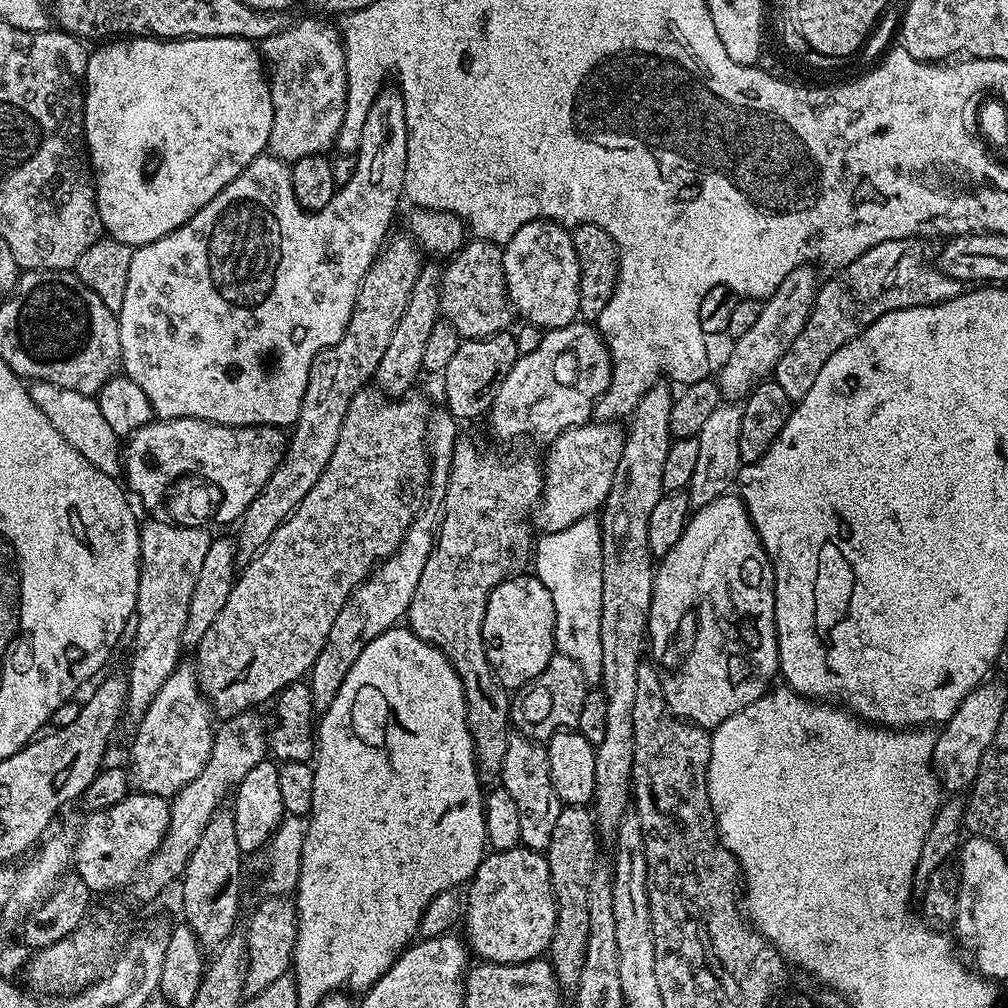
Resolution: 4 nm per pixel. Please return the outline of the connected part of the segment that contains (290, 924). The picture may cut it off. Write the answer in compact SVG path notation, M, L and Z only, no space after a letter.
M268 894L265 900L252 912L246 931L248 946L248 965L244 971L244 991L248 996L258 994L276 982L278 978L289 975L292 955L298 938L298 918L295 903L284 894Z

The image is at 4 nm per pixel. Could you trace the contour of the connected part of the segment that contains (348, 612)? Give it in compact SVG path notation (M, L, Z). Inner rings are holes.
M425 507L410 526L398 550L380 561L372 573L353 590L350 598L346 598L342 610L338 610L338 618L334 618L334 626L330 626L330 634L306 680L317 713L323 714L330 702L334 702L342 682L346 682L346 674L350 674L350 666L358 662L358 654L362 654L362 650L366 650L374 638L397 627L407 617L414 590L418 590L418 578L422 578L426 558L430 558L437 524L437 509Z

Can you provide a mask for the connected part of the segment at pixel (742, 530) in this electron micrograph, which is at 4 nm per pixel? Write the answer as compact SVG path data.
M725 494L718 497L714 502L697 509L689 519L688 525L684 527L682 538L674 542L674 546L655 565L652 577L652 601L650 602L650 614L648 615L647 639L650 641L650 656L654 661L659 673L660 681L664 687L664 697L668 707L672 709L672 715L696 724L700 728L715 730L726 718L738 714L750 702L762 698L764 693L773 687L777 679L780 666L780 655L778 654L778 638L776 637L775 618L776 598L776 575L772 573L772 559L766 554L766 550L760 541L760 535L748 516L748 511L743 500L736 494Z

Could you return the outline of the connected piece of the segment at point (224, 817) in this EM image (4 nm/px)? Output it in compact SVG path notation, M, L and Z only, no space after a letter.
M231 811L216 812L202 830L198 846L190 854L190 860L179 881L180 904L184 907L183 923L200 939L204 950L215 950L237 931L236 918L240 910L240 859L242 853L238 837L234 834L234 818Z

